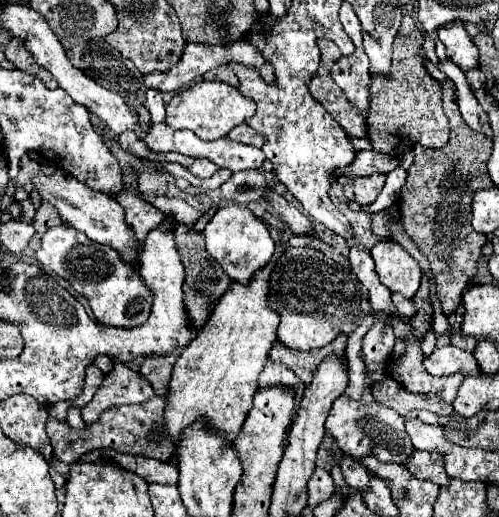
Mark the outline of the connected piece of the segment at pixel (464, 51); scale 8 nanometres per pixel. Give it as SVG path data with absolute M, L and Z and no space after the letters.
M460 20L438 28L438 38L446 46L448 60L452 60L462 72L474 70L478 66L476 44L472 44L472 40L466 34L464 24Z

